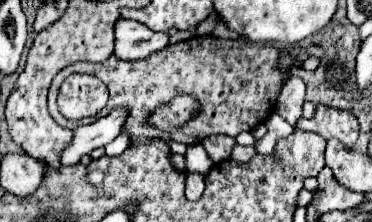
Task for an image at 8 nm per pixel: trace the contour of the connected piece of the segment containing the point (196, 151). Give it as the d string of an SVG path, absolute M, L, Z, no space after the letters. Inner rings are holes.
M192 144L192 146L188 146L188 152L186 152L186 166L188 166L188 172L208 174L210 168L214 166L214 162L208 158L202 144Z

